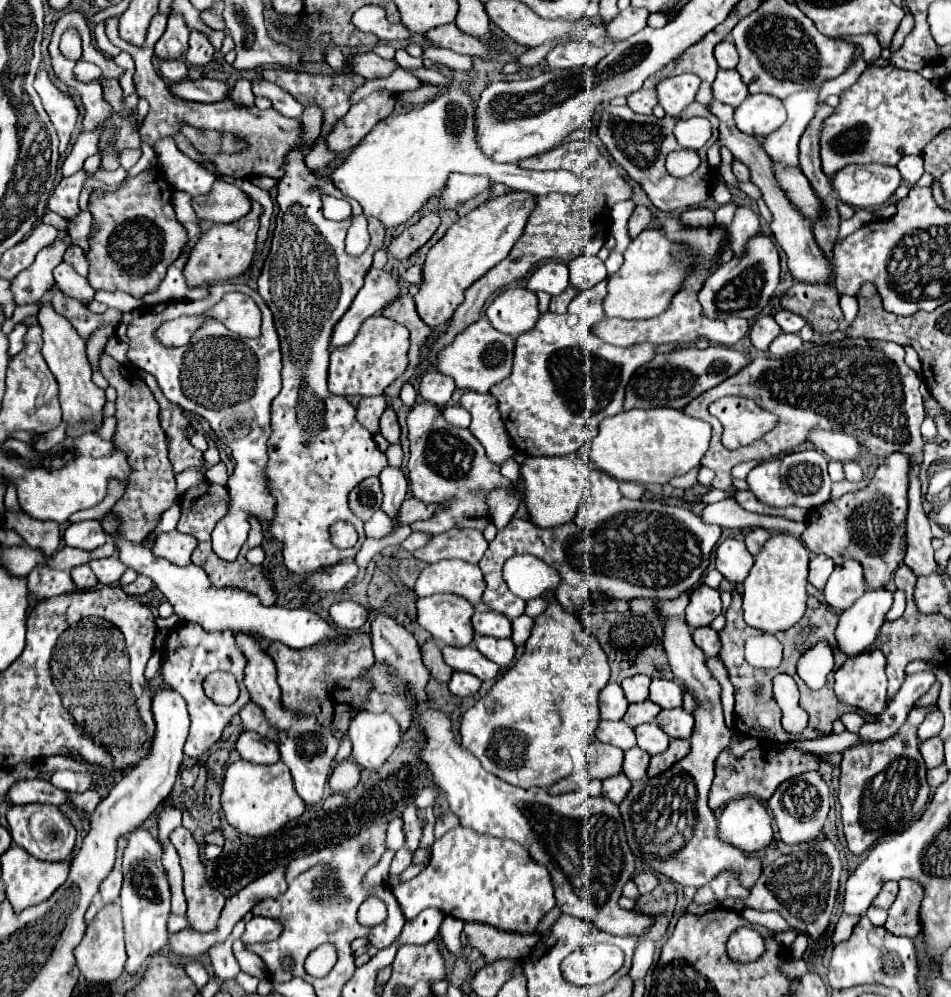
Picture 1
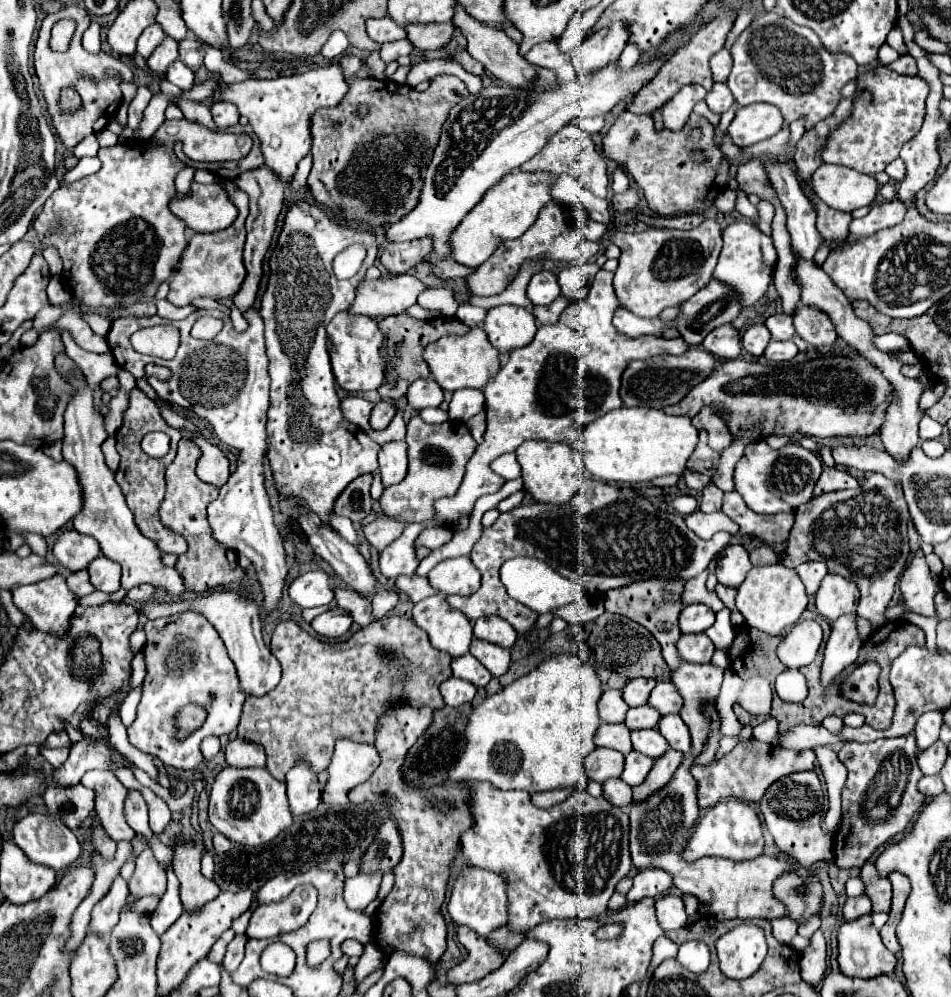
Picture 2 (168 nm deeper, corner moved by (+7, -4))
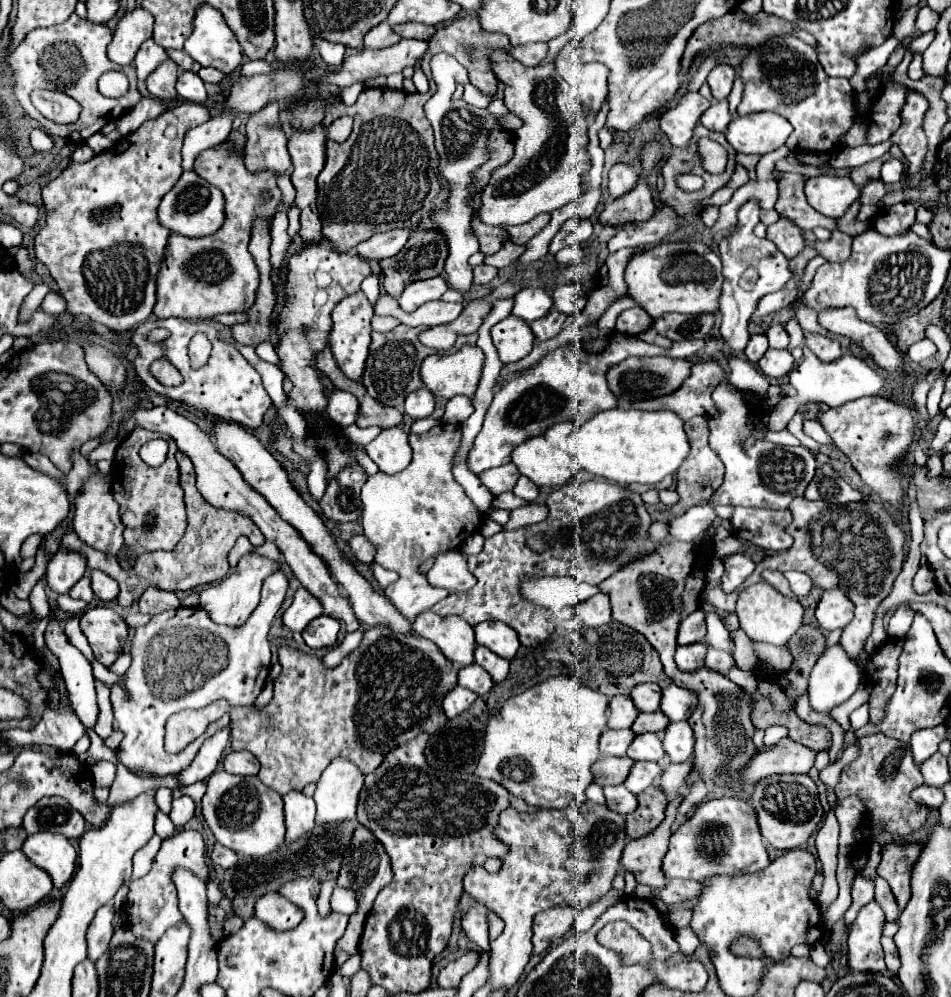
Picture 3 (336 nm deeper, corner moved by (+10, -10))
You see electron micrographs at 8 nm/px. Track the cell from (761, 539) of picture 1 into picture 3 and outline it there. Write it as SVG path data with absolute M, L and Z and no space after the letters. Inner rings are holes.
M764 570L764 580L768 582L768 584L772 584L782 596L788 596L788 598L792 598L792 600L796 600L796 596L792 594L792 590L790 590L790 586L788 586L788 580L784 578L784 574L782 572L774 572L774 570Z

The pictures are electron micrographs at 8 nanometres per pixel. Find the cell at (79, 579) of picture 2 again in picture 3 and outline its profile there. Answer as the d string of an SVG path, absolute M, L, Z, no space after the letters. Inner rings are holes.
M88 574L70 590L70 596L76 598L76 600L82 600L82 602L92 602L94 592L90 588L90 576Z

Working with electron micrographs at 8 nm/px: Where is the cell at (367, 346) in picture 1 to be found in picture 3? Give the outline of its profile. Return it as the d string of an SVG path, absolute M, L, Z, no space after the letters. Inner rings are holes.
M362 290L340 300L340 304L336 304L336 308L332 312L334 326L330 332L330 348L334 352L338 368L352 380L360 380L362 372L364 372L364 362L368 358L368 346L370 346L370 332L372 332L370 320L372 320L372 316L374 316L374 308Z

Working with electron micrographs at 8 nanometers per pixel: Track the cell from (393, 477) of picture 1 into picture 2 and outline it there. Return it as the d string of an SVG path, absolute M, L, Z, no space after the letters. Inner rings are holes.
M389 442L379 450L379 474L383 488L399 484L407 476L407 444Z

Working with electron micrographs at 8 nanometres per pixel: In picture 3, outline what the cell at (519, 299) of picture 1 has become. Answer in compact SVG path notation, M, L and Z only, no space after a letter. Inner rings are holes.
M510 314L492 328L492 340L494 346L498 348L500 360L504 364L512 364L530 354L536 338L532 336L528 322L518 320L516 316Z

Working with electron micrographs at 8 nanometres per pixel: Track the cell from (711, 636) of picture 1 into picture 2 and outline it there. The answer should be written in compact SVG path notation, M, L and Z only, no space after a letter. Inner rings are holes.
M681 634L677 642L677 652L687 662L705 664L711 662L715 646L705 634Z

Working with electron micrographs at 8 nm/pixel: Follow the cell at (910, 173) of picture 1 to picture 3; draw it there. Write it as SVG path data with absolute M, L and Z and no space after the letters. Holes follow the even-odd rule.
M888 160L882 164L882 180L886 184L896 184L902 180L902 176L904 176L904 170L898 160Z

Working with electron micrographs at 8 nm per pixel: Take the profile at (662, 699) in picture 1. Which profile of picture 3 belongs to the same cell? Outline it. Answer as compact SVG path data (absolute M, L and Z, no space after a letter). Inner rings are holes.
M670 684L662 690L662 702L660 702L660 710L672 720L672 722L680 722L680 720L688 720L692 716L692 708L696 708L698 700L696 700L696 692L688 690L688 688L680 688L676 684Z

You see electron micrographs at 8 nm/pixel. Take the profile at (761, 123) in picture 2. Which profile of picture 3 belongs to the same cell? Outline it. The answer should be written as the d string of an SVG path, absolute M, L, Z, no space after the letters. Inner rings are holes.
M758 112L736 116L726 130L726 140L734 146L736 152L764 156L784 146L790 132L792 126L780 114Z

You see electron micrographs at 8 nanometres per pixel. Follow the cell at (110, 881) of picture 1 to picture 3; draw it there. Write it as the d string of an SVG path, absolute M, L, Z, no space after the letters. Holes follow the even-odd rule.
M110 904L100 906L94 920L88 926L86 932L86 942L88 942L88 960L90 958L100 958L110 944L112 938L112 916L114 916L114 908Z

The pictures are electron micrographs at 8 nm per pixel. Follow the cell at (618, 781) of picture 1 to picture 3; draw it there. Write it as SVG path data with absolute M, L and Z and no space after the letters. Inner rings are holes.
M606 786L604 788L604 796L606 796L606 806L622 816L634 812L638 808L638 800L636 796L624 786Z

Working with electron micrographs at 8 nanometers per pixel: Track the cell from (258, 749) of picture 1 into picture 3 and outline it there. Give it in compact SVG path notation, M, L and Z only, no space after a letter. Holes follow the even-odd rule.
M230 752L224 758L224 770L230 774L244 774L244 776L256 776L258 774L258 760L250 752Z

